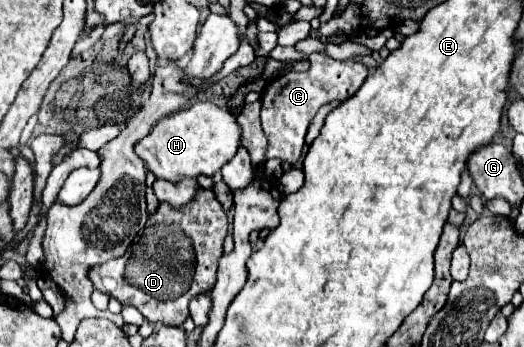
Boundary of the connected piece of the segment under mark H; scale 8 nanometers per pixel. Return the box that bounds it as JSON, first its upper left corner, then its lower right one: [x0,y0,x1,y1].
[134,101,240,183]

